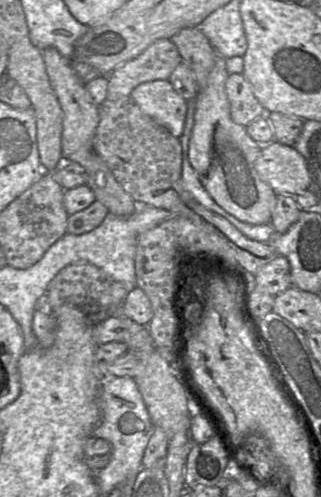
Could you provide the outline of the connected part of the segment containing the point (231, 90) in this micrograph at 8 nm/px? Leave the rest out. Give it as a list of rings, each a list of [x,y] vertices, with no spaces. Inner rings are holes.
[[[242,73],[229,74],[225,90],[230,103],[231,118],[235,123],[246,127],[266,114],[265,109],[255,97],[250,83]]]

